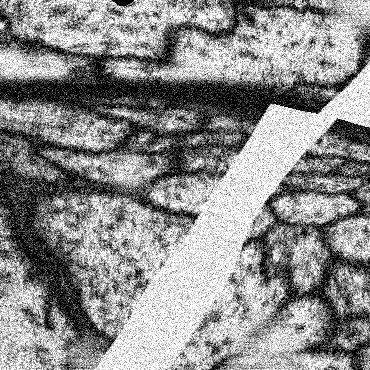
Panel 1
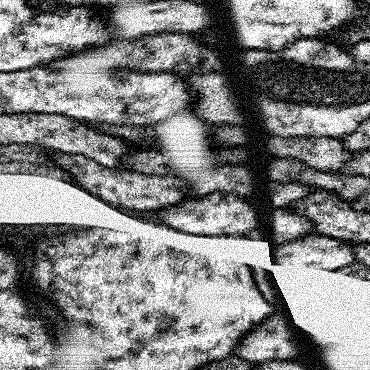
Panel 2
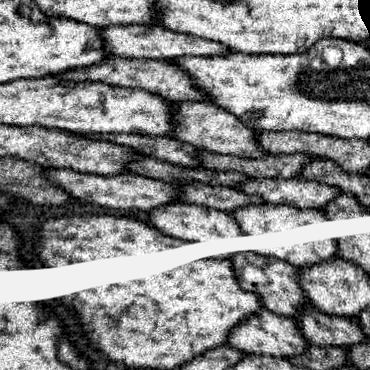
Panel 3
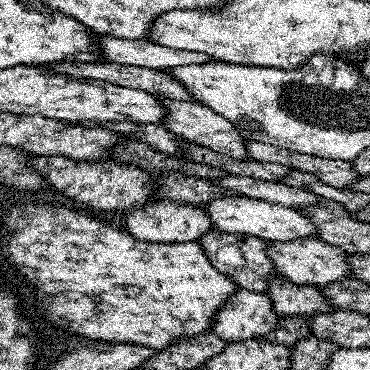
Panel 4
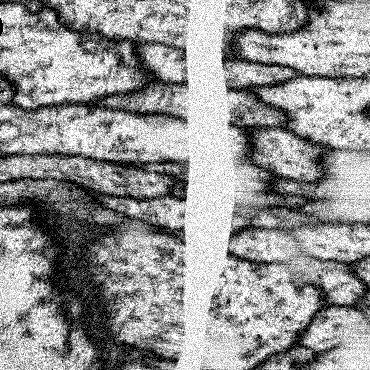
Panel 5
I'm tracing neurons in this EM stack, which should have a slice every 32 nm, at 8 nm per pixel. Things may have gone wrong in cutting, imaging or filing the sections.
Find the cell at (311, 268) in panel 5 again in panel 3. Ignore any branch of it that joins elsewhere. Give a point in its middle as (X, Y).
(284, 293)

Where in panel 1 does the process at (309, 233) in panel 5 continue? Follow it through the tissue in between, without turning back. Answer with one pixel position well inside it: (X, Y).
(323, 208)

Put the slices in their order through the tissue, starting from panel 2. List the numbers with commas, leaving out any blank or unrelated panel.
2, 4, 3, 1, 5

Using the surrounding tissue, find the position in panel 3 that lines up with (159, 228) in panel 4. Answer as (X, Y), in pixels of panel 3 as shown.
(178, 225)

